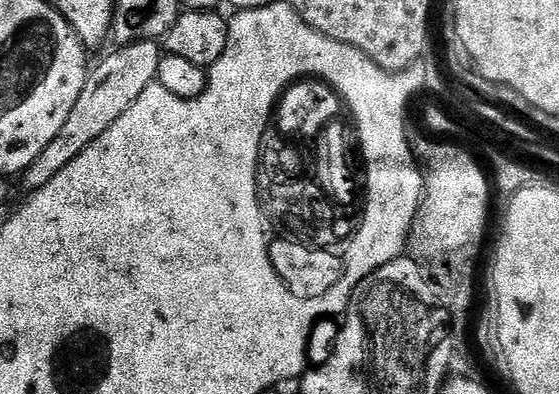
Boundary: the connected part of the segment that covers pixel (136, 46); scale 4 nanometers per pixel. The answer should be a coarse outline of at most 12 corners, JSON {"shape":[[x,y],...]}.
{"shape":[[156,41],[88,71],[57,138],[21,181],[35,192],[97,142],[156,83]]}

